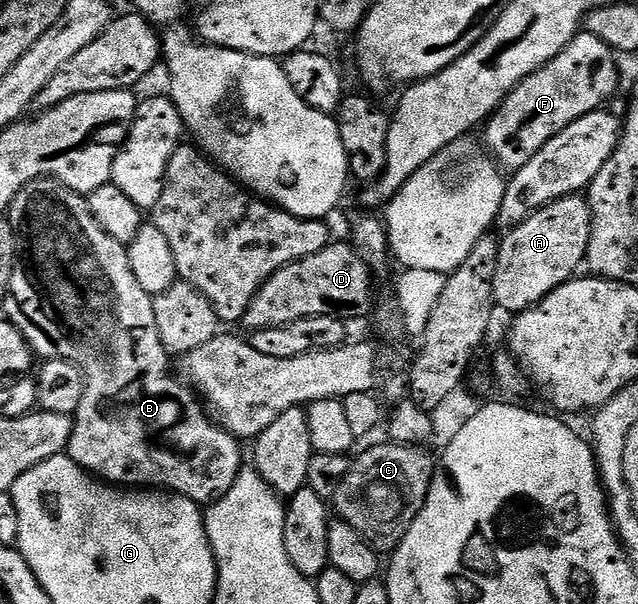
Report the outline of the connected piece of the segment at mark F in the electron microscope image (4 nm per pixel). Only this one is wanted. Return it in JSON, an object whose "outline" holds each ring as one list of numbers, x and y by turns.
{"outline":[[580,30,557,58,525,78,503,99,499,111,482,129,486,151,504,169,525,166,525,162,529,162,545,142,561,134,565,126,608,103,606,100,619,88,619,64,615,59,615,49,592,32]]}

